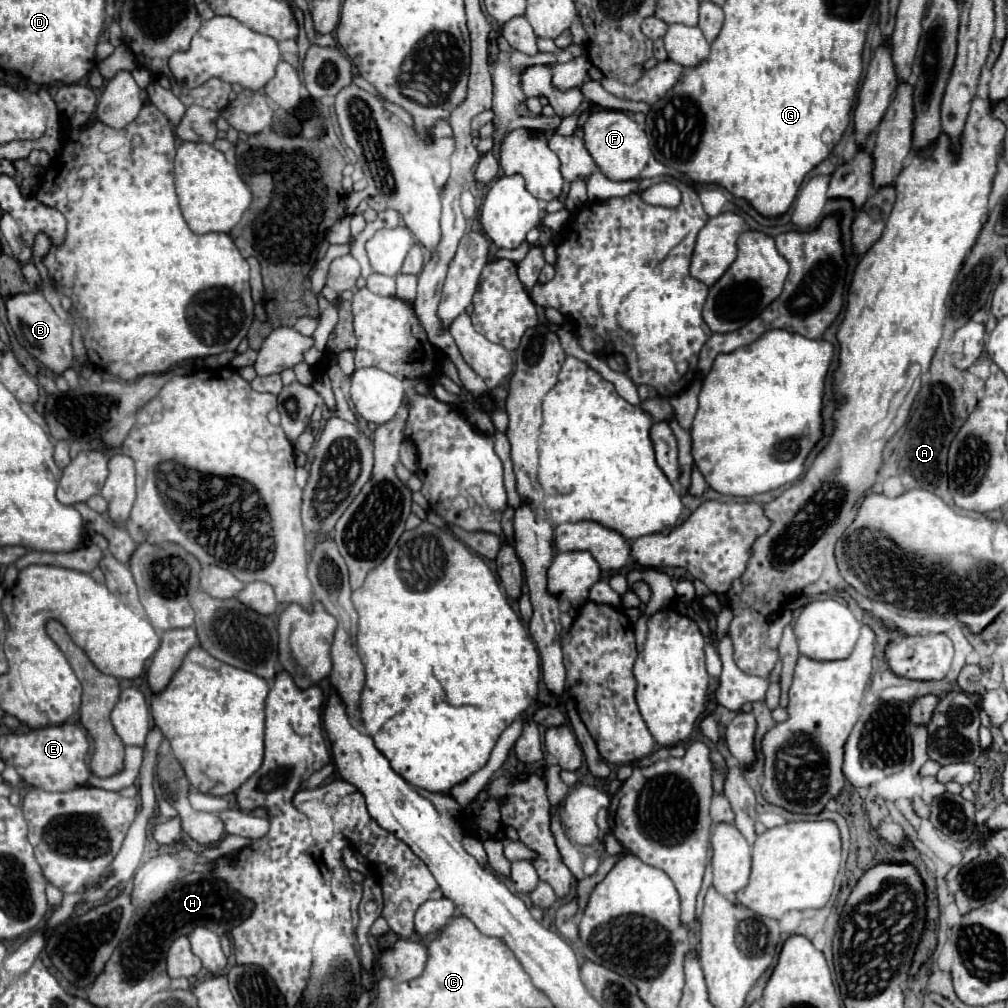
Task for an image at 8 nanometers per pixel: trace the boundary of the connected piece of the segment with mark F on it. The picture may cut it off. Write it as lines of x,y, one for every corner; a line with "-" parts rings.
594,111
584,125
584,143
594,157
598,169
612,181
636,181
650,159
650,145
646,133
622,111

